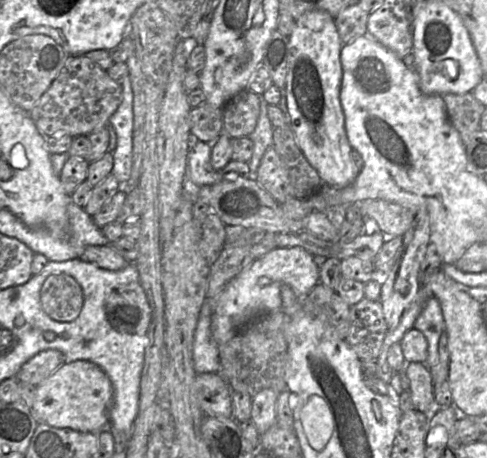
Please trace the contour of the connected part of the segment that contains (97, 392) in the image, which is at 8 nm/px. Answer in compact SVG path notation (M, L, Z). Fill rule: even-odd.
M77 360L64 363L36 387L32 416L56 428L97 433L110 429L109 410L114 395L113 384L105 371L93 362Z

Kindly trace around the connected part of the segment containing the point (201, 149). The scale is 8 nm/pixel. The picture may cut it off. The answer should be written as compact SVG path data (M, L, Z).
M197 140L191 141L188 154L186 180L193 188L210 185L223 180L219 170L211 165L211 144Z

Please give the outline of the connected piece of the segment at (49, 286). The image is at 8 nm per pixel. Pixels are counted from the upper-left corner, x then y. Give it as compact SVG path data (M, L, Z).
M68 274L47 277L40 290L40 303L45 313L58 322L72 322L83 308L83 291Z

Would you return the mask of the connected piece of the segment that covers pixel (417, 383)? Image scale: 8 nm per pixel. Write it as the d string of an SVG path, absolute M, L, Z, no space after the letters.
M409 362L405 365L410 380L410 396L413 408L426 414L435 409L434 386L430 369L426 363Z

